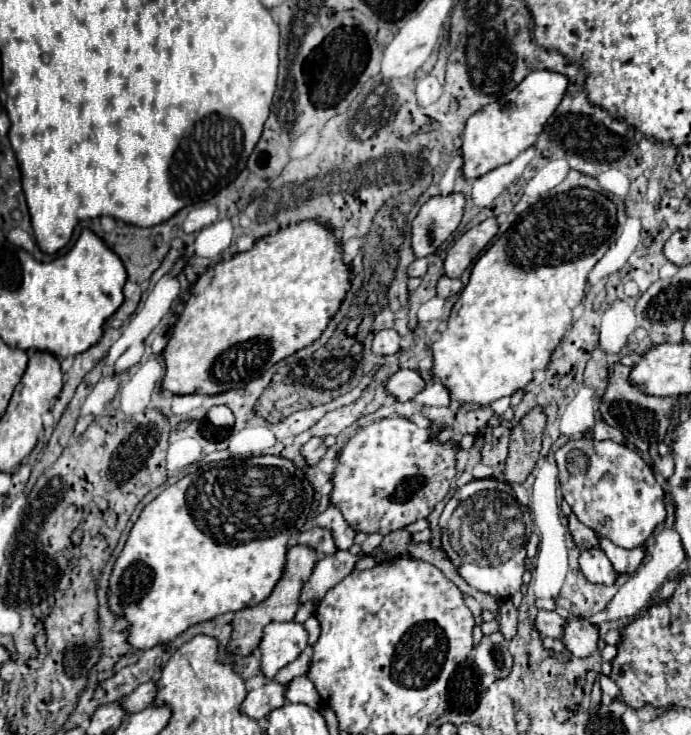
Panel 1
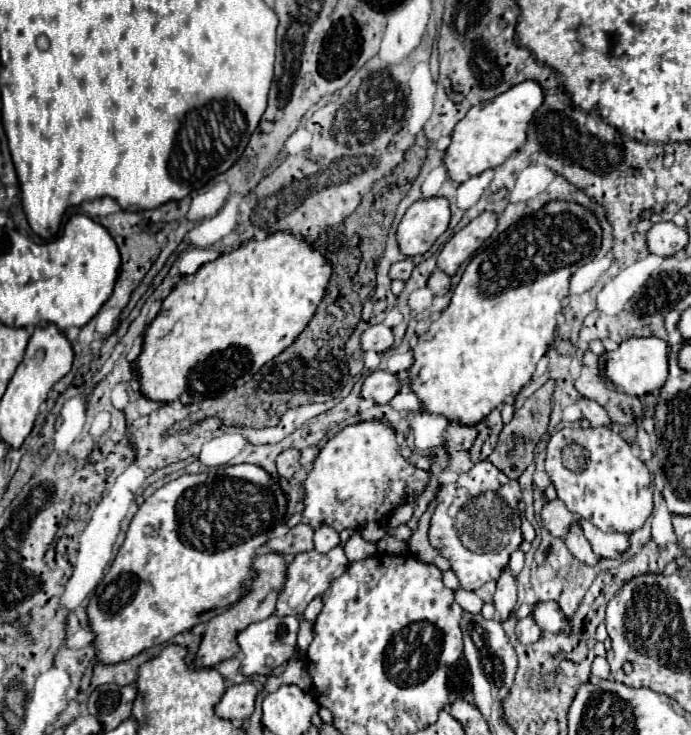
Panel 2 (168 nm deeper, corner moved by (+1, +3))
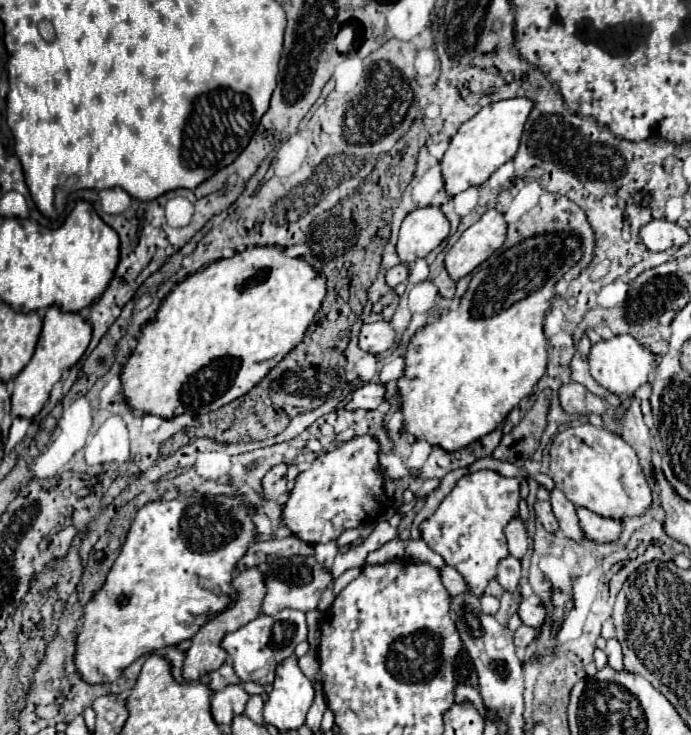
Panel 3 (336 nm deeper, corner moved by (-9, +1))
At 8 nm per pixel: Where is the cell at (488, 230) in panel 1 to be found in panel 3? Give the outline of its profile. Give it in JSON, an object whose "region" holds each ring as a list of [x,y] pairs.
{"region":[[[488,209],[446,253],[446,271],[452,281],[472,273],[506,241],[506,221],[500,211]]]}

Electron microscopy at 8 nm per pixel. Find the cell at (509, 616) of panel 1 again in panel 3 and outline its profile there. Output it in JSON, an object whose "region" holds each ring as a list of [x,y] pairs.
{"region":[[[508,555],[506,559],[502,559],[498,563],[498,575],[496,575],[498,583],[506,589],[506,591],[514,591],[518,589],[518,581],[520,581],[520,561],[512,555]]]}

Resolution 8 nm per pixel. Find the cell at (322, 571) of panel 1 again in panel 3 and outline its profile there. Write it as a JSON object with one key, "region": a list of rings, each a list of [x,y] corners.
{"region":[[[286,557],[286,559],[274,559],[270,563],[262,563],[258,567],[264,575],[266,583],[266,597],[262,601],[262,613],[264,615],[276,615],[282,609],[298,609],[302,613],[316,609],[322,591],[332,583],[332,575],[324,571],[324,567],[314,557]]]}

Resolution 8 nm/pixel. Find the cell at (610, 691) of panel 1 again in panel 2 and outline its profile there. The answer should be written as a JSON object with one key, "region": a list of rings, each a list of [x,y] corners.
{"region":[[[596,657],[592,663],[592,675],[596,675],[598,679],[610,679],[610,667],[606,663],[604,657]]]}

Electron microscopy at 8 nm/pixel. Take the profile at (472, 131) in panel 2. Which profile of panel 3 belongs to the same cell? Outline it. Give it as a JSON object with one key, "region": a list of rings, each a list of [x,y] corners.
{"region":[[[514,97],[490,103],[482,107],[470,121],[466,121],[458,133],[452,137],[448,151],[440,159],[440,171],[444,177],[444,189],[450,197],[458,195],[460,191],[482,185],[488,177],[506,161],[510,161],[520,145],[520,137],[524,131],[524,123],[532,111],[534,103],[526,97]]]}

